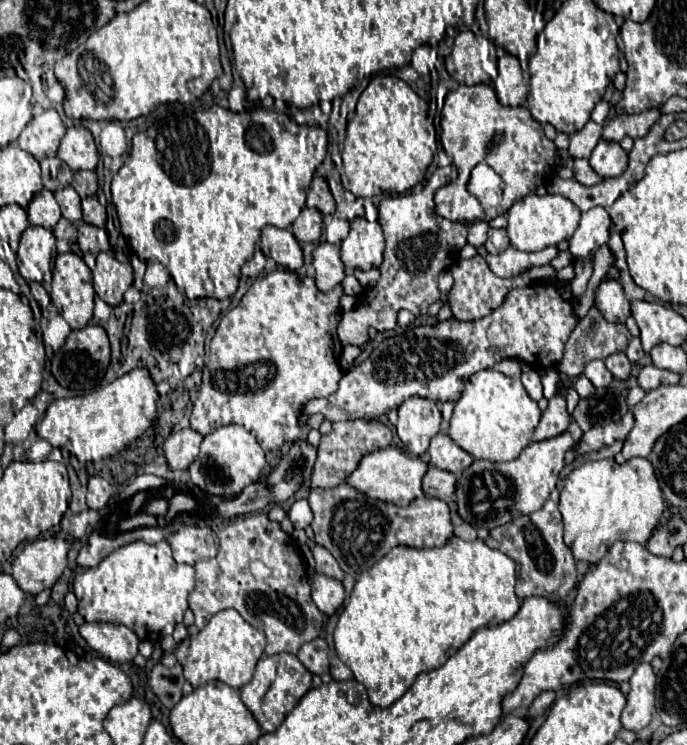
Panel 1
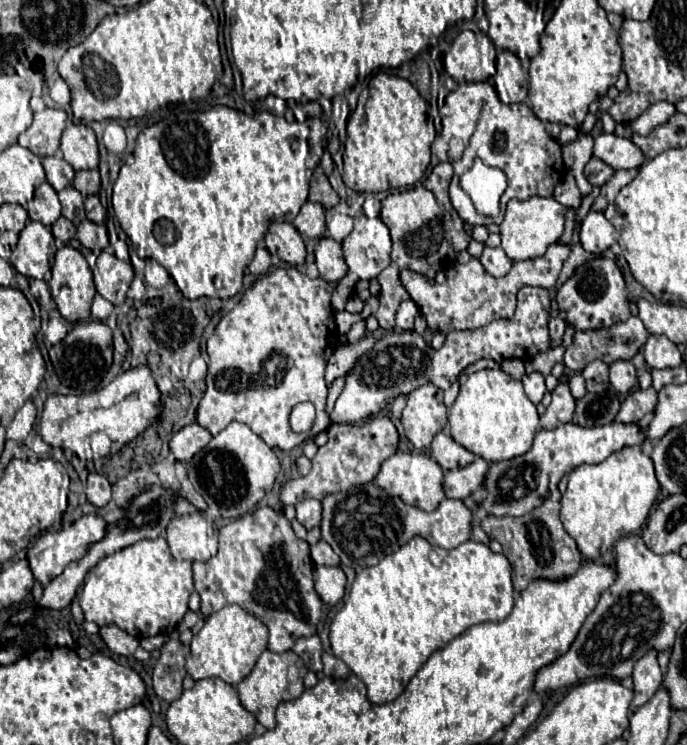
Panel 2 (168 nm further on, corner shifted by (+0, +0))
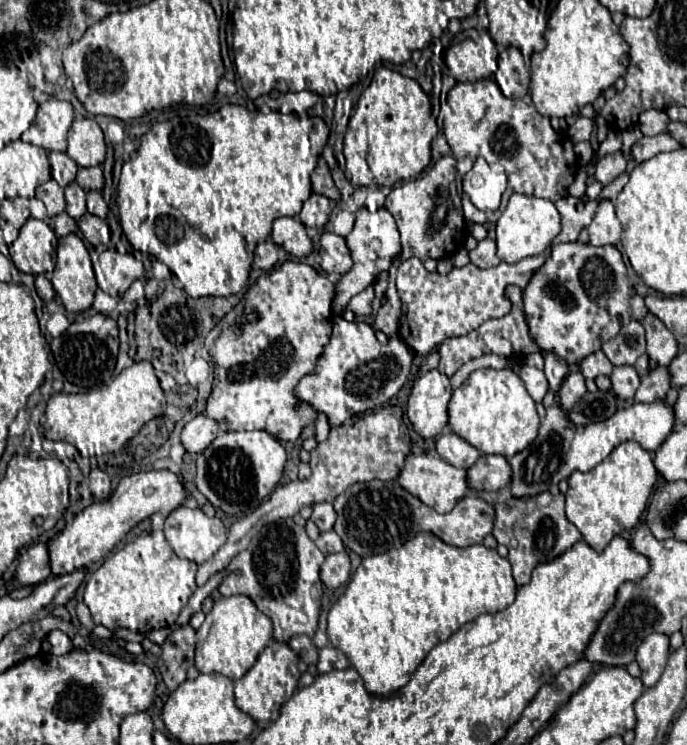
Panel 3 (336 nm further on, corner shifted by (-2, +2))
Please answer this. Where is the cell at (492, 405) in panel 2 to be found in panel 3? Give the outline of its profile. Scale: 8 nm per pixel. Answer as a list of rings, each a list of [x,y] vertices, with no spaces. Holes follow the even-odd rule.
[[[474,370],[462,386],[458,386],[448,404],[450,428],[478,446],[482,454],[500,454],[510,458],[534,442],[540,428],[540,418],[534,400],[528,396],[524,382],[512,370]]]

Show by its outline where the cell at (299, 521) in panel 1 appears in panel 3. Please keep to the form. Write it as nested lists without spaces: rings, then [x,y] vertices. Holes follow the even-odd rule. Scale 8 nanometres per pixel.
[[[318,502],[312,506],[312,516],[310,520],[320,528],[320,532],[326,532],[334,526],[334,520],[336,520],[336,512],[332,508],[332,504],[328,502]]]

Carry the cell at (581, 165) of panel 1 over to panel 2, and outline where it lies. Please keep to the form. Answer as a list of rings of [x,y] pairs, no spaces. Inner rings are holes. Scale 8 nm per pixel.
[[[592,158],[592,160],[586,164],[584,174],[586,174],[586,178],[588,178],[588,182],[590,182],[592,186],[604,186],[604,184],[610,180],[610,176],[614,174],[614,170],[612,170],[606,162],[602,162],[602,160],[598,160],[598,158]]]

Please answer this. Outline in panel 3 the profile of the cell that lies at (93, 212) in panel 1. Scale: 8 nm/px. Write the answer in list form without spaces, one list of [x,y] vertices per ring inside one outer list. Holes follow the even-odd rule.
[[[96,190],[88,192],[88,212],[90,212],[90,214],[94,214],[94,216],[98,216],[98,218],[106,218],[108,206],[106,206],[106,202],[104,202],[102,194],[100,194],[100,192],[96,192]]]

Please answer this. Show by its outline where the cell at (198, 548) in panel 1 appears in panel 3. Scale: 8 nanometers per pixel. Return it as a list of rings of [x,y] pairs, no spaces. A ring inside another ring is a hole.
[[[180,506],[170,512],[164,534],[176,556],[202,564],[226,542],[226,528],[220,518],[208,518],[200,508]]]

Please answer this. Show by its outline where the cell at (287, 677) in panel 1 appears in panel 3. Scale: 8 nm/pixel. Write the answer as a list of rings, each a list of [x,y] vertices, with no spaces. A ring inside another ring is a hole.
[[[274,642],[264,648],[264,652],[258,656],[256,664],[240,678],[234,682],[234,692],[236,692],[236,706],[250,714],[254,720],[262,722],[274,722],[280,714],[280,706],[296,692],[300,676],[306,672],[306,662],[288,646]]]

